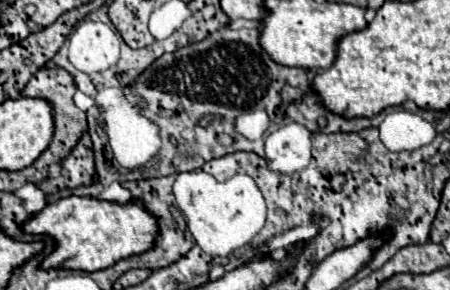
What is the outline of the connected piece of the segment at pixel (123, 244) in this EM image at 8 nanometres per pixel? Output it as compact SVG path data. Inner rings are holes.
M68 196L52 202L22 228L28 234L46 234L58 242L56 250L44 258L44 268L68 268L84 272L104 270L118 260L150 250L156 244L160 232L156 216L150 214L142 204L120 204L90 196Z

